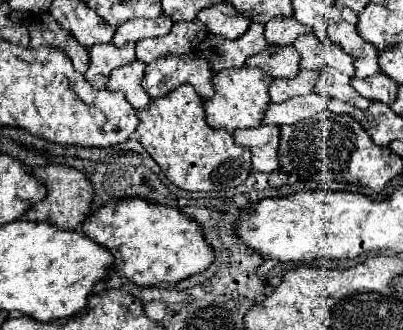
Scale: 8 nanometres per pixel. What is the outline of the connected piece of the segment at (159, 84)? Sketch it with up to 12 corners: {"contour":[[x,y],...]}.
{"contour":[[200,53],[148,63],[142,85],[150,99],[182,83],[202,99],[214,95],[212,69]]}

